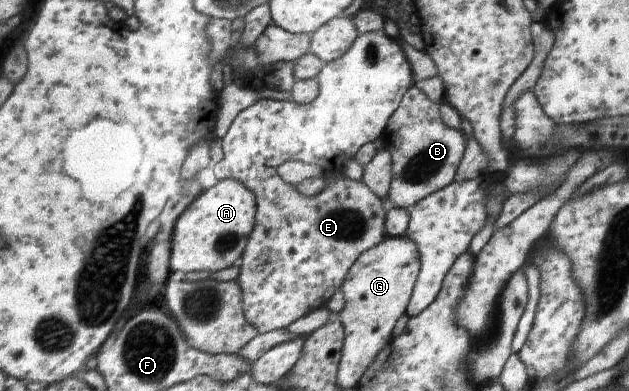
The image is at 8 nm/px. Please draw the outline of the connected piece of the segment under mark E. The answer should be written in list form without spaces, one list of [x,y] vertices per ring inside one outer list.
[[[233,150],[229,154],[223,153],[223,157],[212,164],[217,180],[237,180],[256,198],[255,226],[243,250],[236,279],[242,290],[245,318],[259,334],[285,329],[311,311],[325,307],[331,296],[340,290],[349,268],[359,260],[360,254],[384,241],[387,204],[377,198],[362,180],[354,181],[341,173],[326,178],[327,186],[321,192],[303,196],[295,185],[285,183],[276,168],[241,160]]]

